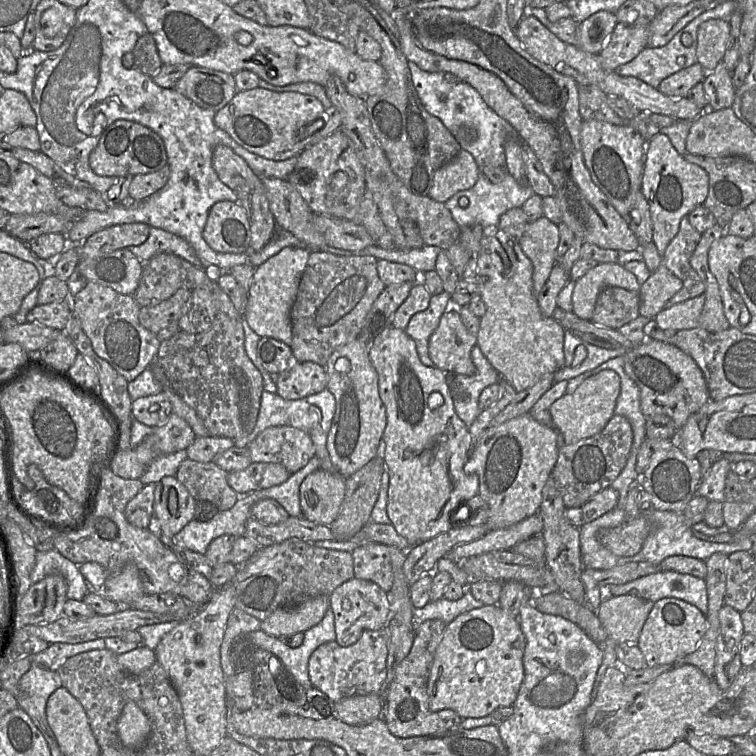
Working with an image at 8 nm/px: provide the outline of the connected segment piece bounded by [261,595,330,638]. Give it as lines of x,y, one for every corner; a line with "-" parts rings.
319,595
293,606
280,607
261,622
261,630
277,638
304,633
321,622
329,607
327,595

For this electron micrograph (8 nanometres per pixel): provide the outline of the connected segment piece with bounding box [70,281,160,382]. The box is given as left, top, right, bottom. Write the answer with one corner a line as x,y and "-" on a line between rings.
87,281
70,302
71,312
79,319
94,352
128,382
154,362
160,341
139,323
140,306
132,295
123,295
110,287

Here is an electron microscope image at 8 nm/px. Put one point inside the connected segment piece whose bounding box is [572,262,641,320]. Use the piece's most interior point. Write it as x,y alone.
586,289

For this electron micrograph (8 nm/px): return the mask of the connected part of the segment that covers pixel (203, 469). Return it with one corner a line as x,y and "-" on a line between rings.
189,458
181,462
176,473
177,480
196,501
209,501
219,511
230,509
240,497
228,484
227,476
228,472
213,461
198,462

